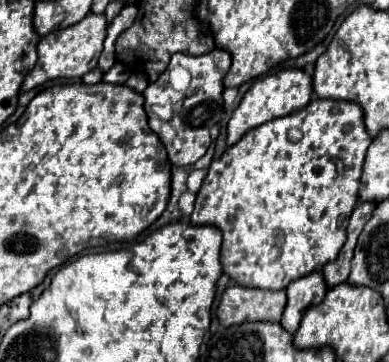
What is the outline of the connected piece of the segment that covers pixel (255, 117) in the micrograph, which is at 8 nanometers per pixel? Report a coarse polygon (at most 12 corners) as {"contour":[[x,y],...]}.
{"contour":[[302,68],[258,78],[228,122],[228,146],[248,130],[304,108]]}

